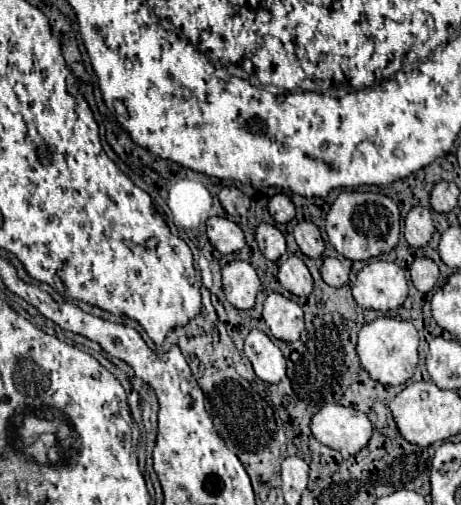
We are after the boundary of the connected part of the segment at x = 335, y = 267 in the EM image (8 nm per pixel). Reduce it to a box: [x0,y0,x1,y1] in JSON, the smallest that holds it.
[320,257,350,287]

